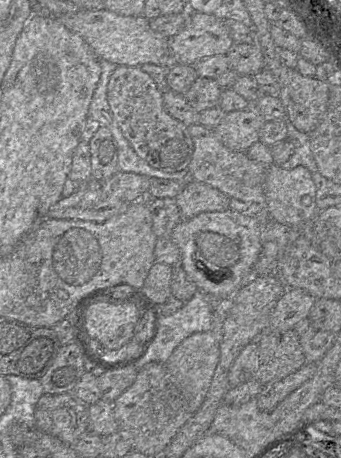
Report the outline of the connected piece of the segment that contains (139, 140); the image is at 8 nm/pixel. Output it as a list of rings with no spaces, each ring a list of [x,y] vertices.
[[[119,65],[109,79],[107,100],[123,135],[140,158],[164,172],[188,168],[194,152],[188,126],[167,113],[163,92],[146,72],[140,67]]]

